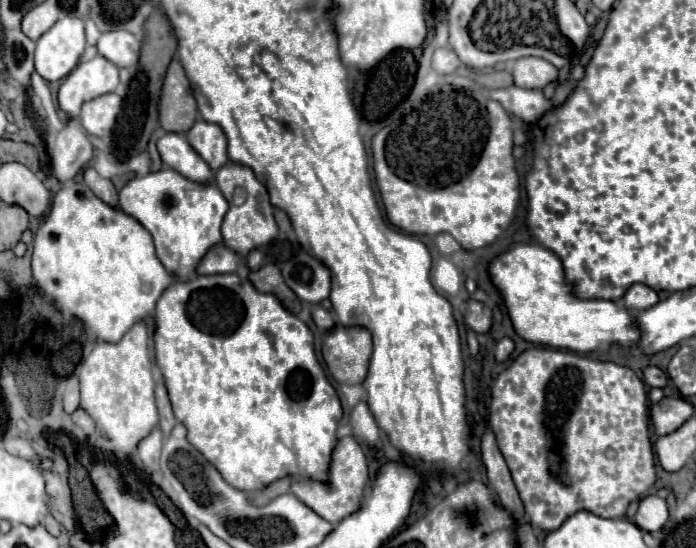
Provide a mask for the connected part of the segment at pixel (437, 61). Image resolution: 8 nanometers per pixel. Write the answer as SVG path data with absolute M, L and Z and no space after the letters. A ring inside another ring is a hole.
M437 48L431 64L439 74L453 74L459 68L461 60L455 56L455 52L451 48ZM445 70L453 70L453 72L445 72Z

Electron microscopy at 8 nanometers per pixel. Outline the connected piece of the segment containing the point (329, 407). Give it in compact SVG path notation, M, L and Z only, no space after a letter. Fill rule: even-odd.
M213 274L213 276L197 276L189 282L171 284L157 302L155 324L157 324L157 330L153 334L155 364L161 368L161 374L163 374L163 380L169 390L171 404L173 404L175 418L187 428L187 440L219 470L219 474L225 478L227 484L231 484L237 490L253 492L285 476L299 476L299 478L309 478L317 482L327 482L331 454L337 444L335 430L341 418L341 404L339 404L335 388L329 384L315 356L313 334L305 326L305 322L301 322L295 314L291 314L275 296L257 292L249 280L243 280L237 274Z

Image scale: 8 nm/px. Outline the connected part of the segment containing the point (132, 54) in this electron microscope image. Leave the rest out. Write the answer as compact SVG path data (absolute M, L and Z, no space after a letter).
M105 32L99 38L97 50L117 68L129 68L139 60L141 40L137 40L131 32Z

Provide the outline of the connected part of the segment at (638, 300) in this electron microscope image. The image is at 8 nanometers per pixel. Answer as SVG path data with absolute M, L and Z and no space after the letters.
M633 284L625 294L625 308L629 310L647 310L659 302L655 290L645 284Z

